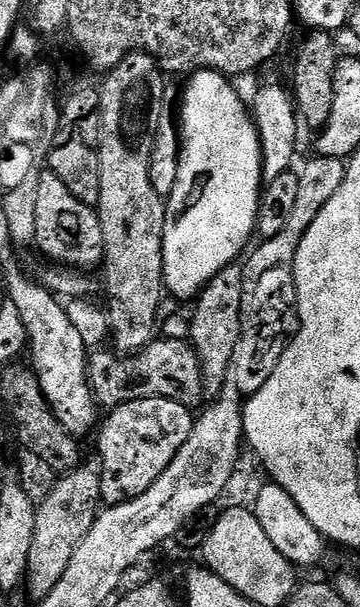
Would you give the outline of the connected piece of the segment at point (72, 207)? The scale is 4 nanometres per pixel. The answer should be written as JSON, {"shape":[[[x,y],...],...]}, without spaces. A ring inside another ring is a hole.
{"shape":[[[70,190],[63,191],[63,196],[42,196],[38,205],[33,205],[37,236],[36,248],[62,266],[74,270],[94,268],[103,263],[105,254],[105,234],[102,232],[101,218],[93,207],[81,204]]]}

